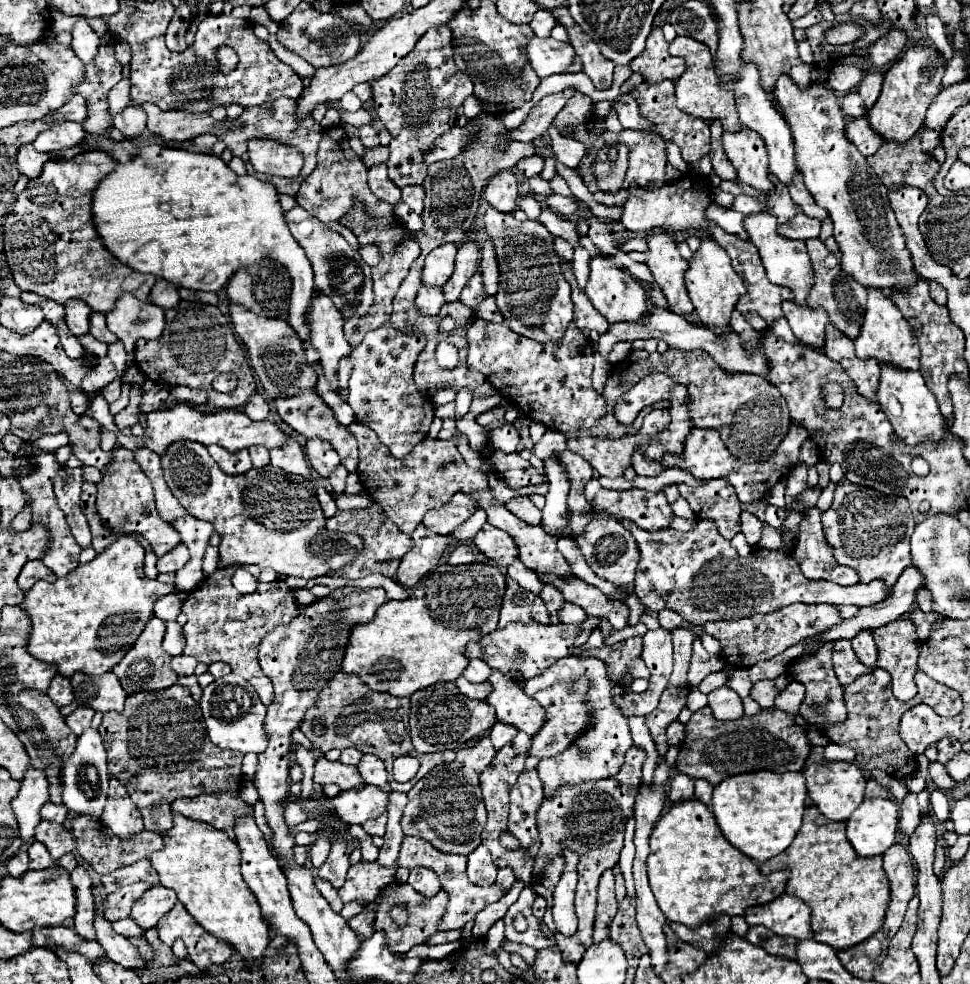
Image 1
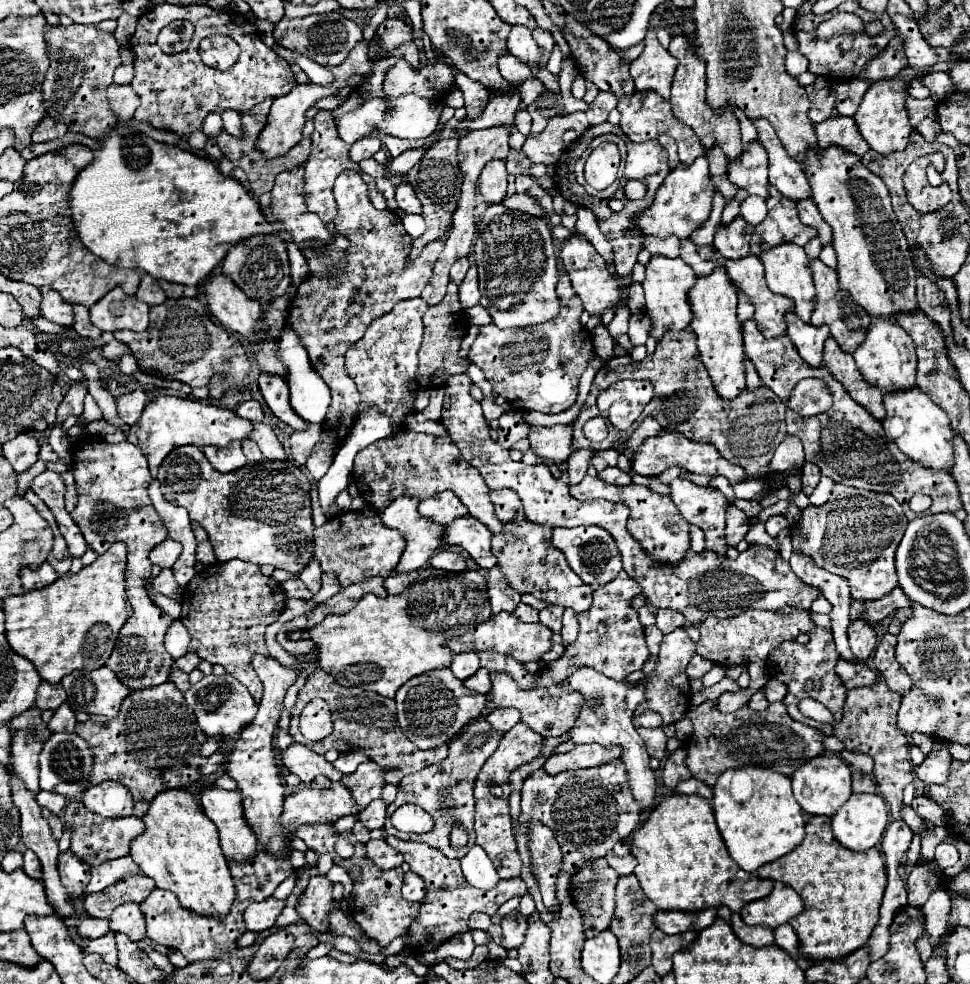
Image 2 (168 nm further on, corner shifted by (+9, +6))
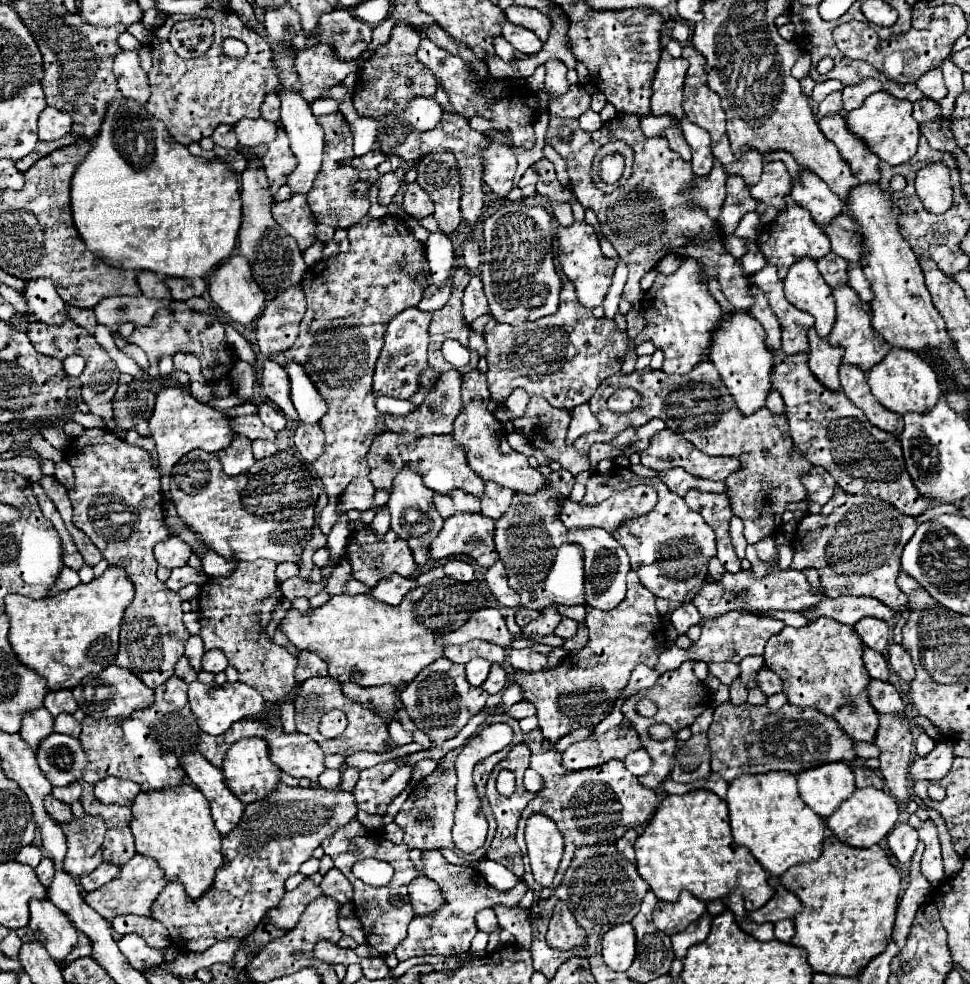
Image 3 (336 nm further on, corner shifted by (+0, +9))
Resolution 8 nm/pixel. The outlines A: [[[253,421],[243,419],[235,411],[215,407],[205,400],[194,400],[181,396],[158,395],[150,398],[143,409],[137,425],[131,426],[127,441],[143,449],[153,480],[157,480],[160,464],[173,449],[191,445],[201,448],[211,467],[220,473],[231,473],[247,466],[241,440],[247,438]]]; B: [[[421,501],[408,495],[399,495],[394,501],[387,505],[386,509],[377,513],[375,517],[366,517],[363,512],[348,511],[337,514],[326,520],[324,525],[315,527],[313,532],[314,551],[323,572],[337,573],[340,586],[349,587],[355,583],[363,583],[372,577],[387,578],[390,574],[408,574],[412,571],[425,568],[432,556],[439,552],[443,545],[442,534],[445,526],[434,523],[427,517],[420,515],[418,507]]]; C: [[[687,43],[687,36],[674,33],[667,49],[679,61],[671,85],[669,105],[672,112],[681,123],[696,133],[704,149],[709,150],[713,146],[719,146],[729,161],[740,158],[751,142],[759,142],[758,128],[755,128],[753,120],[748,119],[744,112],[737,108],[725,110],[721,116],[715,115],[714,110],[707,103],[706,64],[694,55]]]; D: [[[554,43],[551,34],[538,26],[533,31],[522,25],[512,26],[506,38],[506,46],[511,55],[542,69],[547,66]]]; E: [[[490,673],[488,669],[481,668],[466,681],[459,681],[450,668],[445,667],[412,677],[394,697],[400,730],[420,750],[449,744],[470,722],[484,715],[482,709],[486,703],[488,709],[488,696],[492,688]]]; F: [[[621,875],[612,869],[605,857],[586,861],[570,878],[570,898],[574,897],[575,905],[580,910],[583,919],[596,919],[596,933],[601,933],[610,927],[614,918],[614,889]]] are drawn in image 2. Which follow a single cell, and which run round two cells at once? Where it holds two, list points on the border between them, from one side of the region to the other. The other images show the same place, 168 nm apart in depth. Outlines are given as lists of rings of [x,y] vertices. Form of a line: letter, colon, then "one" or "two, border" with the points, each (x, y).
A: two, border (240, 440), (234, 439), (225, 446), (207, 445), (201, 448)
B: two, border (379, 513), (381, 521), (390, 528), (394, 528), (404, 540), (404, 547), (394, 572)
C: two, border (732, 109), (738, 122), (741, 143), (745, 147)
D: two, border (531, 31), (531, 37), (540, 50), (538, 66)
E: two, border (463, 681), (468, 688), (482, 692), (487, 696)
F: one

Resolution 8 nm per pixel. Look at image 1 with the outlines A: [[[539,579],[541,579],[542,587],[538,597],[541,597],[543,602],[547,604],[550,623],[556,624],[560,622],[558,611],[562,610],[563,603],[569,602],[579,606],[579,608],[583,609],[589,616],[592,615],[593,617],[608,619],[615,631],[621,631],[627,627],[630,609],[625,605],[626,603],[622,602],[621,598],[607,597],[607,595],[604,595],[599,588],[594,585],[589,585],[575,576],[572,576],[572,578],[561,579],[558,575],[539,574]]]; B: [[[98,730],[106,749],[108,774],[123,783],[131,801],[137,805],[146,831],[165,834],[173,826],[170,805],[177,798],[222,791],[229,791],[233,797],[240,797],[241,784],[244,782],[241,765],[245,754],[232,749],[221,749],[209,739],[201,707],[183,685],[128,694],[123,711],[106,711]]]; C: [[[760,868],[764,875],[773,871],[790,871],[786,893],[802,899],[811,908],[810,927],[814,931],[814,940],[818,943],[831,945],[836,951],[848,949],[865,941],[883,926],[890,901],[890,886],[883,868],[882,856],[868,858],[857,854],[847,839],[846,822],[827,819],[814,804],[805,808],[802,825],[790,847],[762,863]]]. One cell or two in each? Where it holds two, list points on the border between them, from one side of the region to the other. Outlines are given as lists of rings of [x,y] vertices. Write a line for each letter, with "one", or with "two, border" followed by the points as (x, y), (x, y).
A: two, border (542, 583), (548, 582), (553, 585), (566, 601)
B: one
C: one

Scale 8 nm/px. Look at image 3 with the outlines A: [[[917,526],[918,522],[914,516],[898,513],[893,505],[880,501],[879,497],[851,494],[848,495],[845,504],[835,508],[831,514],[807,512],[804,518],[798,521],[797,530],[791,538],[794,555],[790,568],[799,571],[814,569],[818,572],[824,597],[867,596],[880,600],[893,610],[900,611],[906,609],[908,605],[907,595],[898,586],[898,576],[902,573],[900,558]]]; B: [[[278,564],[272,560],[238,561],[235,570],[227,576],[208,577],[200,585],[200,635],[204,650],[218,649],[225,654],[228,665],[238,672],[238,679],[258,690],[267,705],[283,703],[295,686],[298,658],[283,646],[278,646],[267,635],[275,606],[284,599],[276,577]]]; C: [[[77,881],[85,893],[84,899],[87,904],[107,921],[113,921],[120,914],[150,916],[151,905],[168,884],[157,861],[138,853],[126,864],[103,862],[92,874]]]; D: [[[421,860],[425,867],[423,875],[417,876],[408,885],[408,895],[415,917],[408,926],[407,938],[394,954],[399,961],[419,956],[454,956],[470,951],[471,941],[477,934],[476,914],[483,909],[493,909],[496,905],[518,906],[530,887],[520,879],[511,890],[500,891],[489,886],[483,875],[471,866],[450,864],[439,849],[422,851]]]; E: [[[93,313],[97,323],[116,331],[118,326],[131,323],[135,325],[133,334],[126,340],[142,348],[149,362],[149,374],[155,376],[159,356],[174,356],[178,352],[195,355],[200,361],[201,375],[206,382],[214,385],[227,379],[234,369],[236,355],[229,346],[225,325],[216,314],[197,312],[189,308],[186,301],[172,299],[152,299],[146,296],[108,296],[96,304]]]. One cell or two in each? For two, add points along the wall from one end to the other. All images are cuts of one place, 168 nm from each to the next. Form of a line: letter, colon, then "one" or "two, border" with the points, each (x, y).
A: one
B: one
C: two, border (122, 865), (111, 881), (85, 894)
D: two, border (423, 875), (430, 877), (438, 885), (442, 902), (429, 913), (416, 915)
E: two, border (172, 300), (161, 307), (148, 324), (135, 325)

